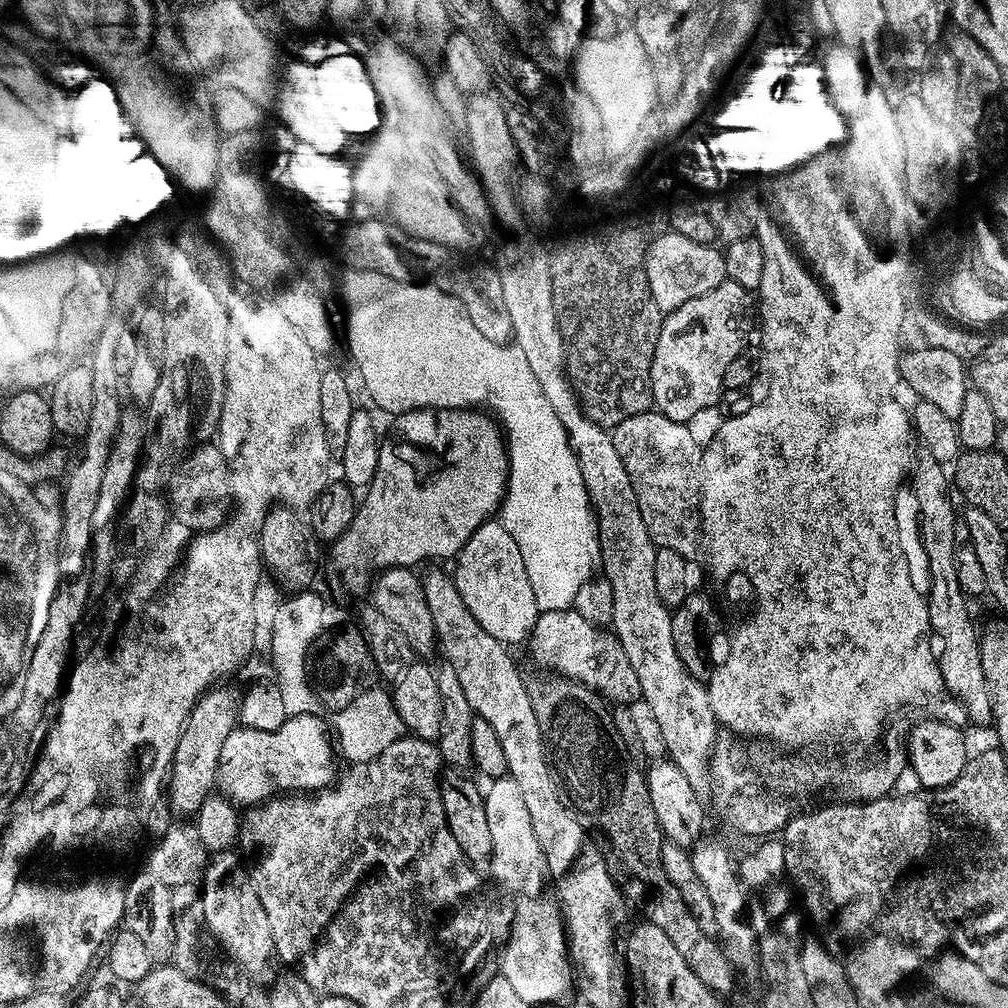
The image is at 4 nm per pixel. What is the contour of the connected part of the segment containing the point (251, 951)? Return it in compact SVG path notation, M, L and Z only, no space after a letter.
M232 850L218 852L209 859L202 881L204 893L199 899L204 907L204 923L216 937L221 949L226 950L227 955L249 977L257 978L267 974L276 956L274 934L270 934L270 921L266 919L266 910L262 910L262 902L252 885L249 869L236 854Z

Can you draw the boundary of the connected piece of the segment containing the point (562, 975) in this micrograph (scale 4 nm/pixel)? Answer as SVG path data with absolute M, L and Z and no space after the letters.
M511 928L503 947L499 975L514 986L522 1002L556 1004L574 992L574 969L568 955L566 932L548 932L548 928Z

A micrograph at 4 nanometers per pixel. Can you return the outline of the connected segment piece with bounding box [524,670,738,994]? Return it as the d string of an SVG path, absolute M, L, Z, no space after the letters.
M544 670L532 671L536 672L524 676L524 685L530 694L530 706L538 718L545 749L550 750L553 773L558 777L572 811L598 841L614 882L631 903L633 900L644 911L645 921L666 932L702 982L717 994L730 991L738 976L724 957L724 947L719 939L708 936L706 930L698 926L698 918L690 914L678 886L666 878L662 864L662 846L666 841L658 814L650 802L648 777L645 769L632 761L629 741L618 734L613 709L604 697L579 680Z

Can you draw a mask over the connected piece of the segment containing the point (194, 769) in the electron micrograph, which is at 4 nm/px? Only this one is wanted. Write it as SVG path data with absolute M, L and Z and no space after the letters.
M224 686L209 688L192 709L172 760L170 803L173 813L180 818L195 817L204 799L213 791L218 762L222 758L222 746L226 746L226 738L230 738L230 734L238 727L241 693L236 693L232 688L220 687Z

